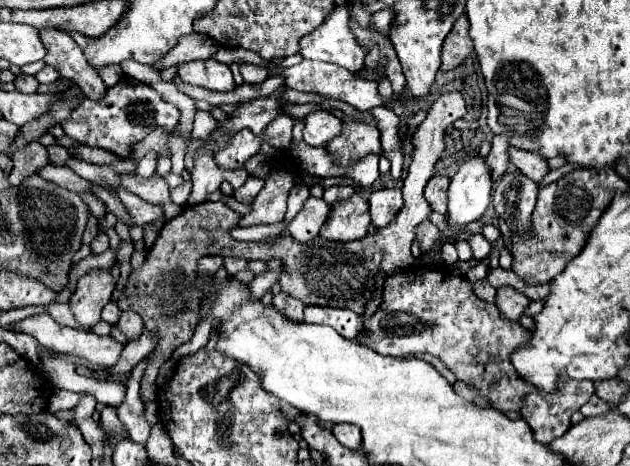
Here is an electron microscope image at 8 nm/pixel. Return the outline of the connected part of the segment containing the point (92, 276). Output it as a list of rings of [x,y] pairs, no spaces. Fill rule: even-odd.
[[[95,270],[79,278],[77,290],[69,300],[69,308],[79,326],[91,328],[101,320],[103,306],[111,300],[115,290],[113,276],[105,270]]]

